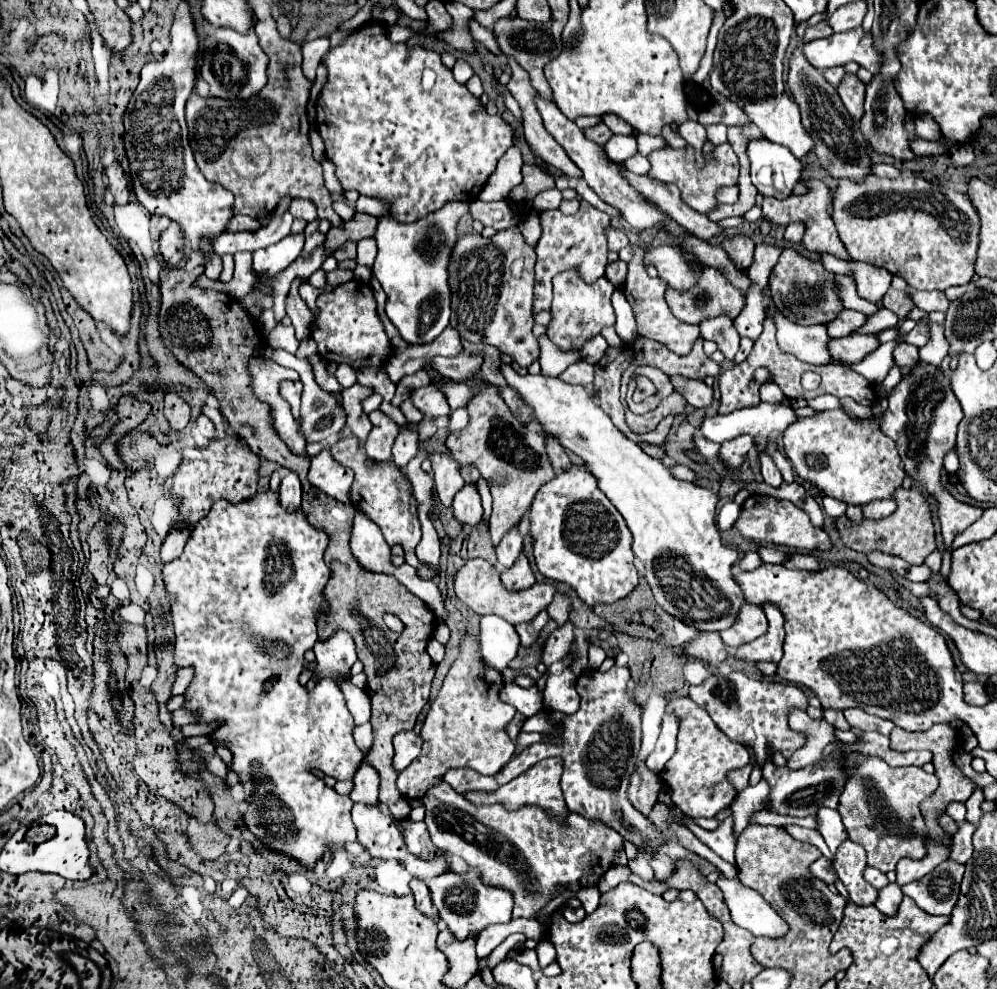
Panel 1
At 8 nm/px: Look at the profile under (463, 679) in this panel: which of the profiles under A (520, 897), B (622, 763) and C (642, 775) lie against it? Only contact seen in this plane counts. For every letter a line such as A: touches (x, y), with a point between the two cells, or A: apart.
A: touches (430, 785)
B: touches (476, 770)
C: apart

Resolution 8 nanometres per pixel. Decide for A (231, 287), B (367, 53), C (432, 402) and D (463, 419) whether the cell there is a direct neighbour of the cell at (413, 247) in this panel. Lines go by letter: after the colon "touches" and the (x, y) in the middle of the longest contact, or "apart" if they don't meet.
A: apart
B: touches (428, 214)
C: apart
D: apart

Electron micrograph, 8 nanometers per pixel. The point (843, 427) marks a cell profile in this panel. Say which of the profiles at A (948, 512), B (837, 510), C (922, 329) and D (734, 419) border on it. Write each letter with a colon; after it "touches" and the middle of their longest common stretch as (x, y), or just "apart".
A: touches (891, 437)
B: touches (836, 499)
C: apart
D: touches (787, 426)

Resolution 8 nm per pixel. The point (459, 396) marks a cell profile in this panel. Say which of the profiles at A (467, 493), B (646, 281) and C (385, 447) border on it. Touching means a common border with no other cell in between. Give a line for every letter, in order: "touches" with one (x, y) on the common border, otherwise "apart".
A: apart
B: apart
C: apart

